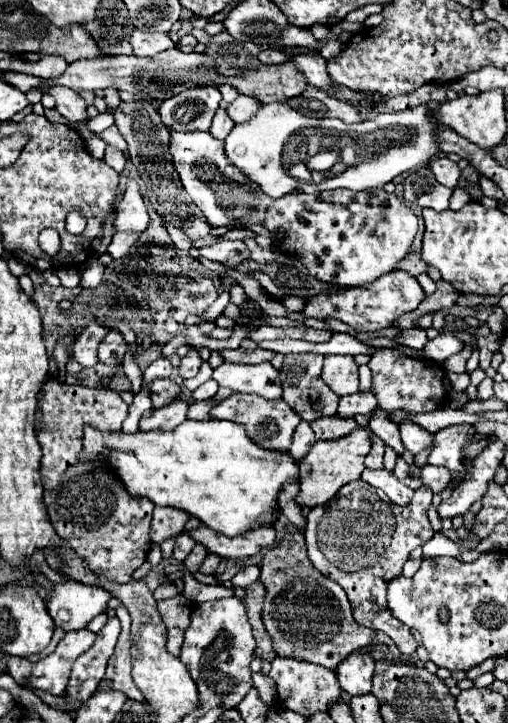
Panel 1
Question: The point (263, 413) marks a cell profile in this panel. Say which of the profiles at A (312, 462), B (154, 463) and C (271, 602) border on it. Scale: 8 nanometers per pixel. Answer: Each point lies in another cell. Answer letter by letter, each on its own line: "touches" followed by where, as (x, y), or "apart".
A: apart
B: touches (248, 436)
C: apart

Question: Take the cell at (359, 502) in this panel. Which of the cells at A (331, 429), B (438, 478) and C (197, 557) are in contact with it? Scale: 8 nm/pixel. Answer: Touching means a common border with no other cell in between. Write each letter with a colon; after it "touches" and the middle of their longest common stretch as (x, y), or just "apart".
A: apart
B: touches (428, 489)
C: apart

